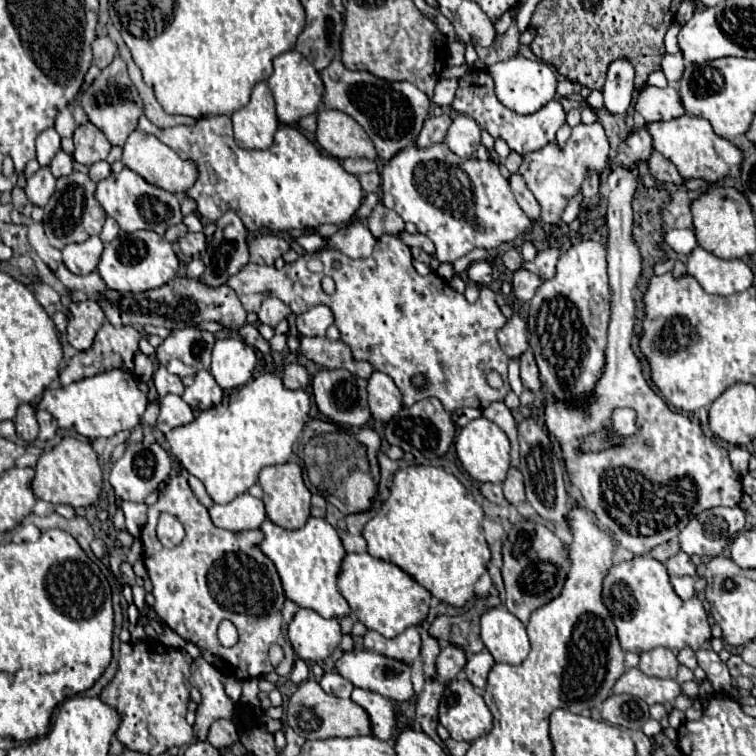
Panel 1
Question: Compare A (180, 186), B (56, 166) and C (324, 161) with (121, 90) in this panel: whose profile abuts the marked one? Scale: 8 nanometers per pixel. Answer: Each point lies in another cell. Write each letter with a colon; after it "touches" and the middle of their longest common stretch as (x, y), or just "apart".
A: touches (127, 138)
B: apart
C: touches (138, 121)

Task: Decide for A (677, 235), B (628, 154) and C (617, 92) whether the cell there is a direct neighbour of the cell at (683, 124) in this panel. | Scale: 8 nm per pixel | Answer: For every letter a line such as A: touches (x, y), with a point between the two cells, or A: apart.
A: apart
B: touches (650, 136)
C: apart

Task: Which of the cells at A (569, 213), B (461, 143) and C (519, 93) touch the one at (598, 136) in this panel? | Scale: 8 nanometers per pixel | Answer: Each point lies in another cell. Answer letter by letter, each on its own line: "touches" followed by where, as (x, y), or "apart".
A: touches (567, 204)
B: apart
C: apart

